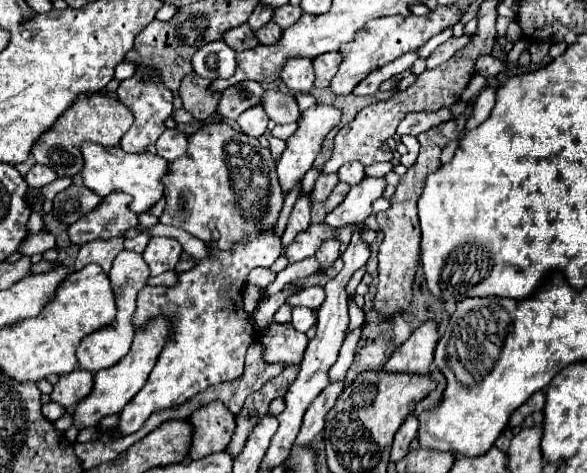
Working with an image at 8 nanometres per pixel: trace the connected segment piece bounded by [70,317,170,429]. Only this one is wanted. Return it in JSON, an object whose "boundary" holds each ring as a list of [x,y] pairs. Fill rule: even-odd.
{"boundary":[[[156,317],[154,321],[150,321],[146,325],[148,329],[144,329],[142,333],[134,335],[132,347],[128,351],[128,355],[124,355],[124,359],[120,359],[116,365],[102,369],[94,375],[94,389],[88,397],[84,397],[82,401],[78,401],[70,413],[72,413],[72,425],[76,429],[84,429],[84,427],[96,427],[100,423],[102,417],[106,415],[114,415],[120,413],[124,409],[124,405],[142,389],[142,385],[146,383],[166,339],[170,337],[170,321],[164,317]]]}

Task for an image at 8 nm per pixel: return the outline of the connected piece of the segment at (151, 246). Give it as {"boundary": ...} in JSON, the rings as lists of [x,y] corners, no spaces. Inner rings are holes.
{"boundary":[[[152,237],[142,257],[150,267],[150,275],[160,275],[164,271],[174,269],[174,265],[180,261],[180,253],[182,253],[182,247],[176,239]]]}

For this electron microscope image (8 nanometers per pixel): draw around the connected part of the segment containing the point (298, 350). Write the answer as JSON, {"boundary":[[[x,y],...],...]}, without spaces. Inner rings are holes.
{"boundary":[[[270,323],[256,333],[256,341],[264,345],[264,359],[268,363],[292,365],[300,363],[308,345],[308,337],[296,331],[290,323]]]}

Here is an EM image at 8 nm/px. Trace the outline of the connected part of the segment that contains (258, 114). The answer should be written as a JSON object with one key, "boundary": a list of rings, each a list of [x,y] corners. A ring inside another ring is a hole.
{"boundary":[[[256,105],[256,107],[248,109],[248,111],[244,111],[244,113],[236,119],[236,123],[240,125],[240,131],[242,131],[244,135],[248,135],[248,137],[260,137],[260,135],[264,135],[264,131],[266,131],[268,115],[264,113],[264,109],[262,109],[260,105]]]}

